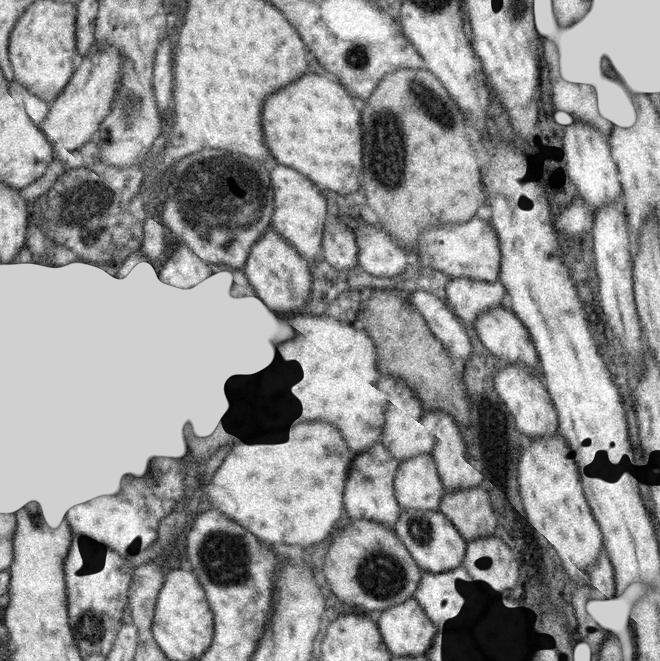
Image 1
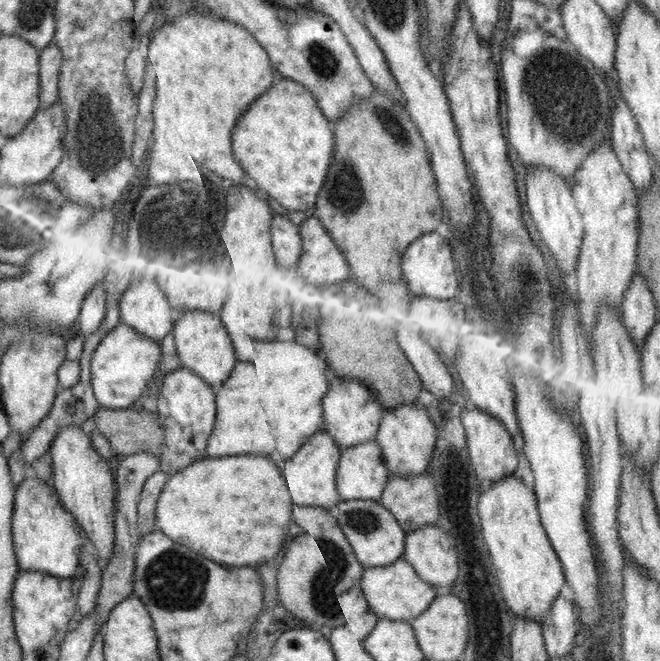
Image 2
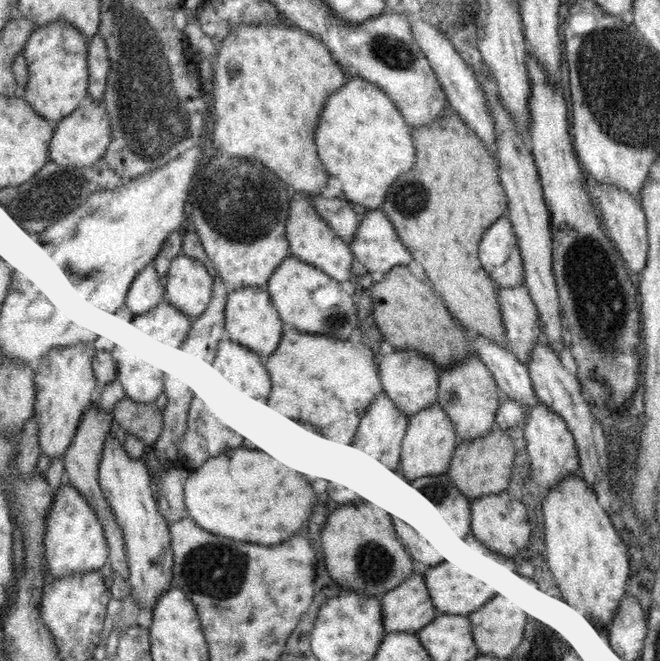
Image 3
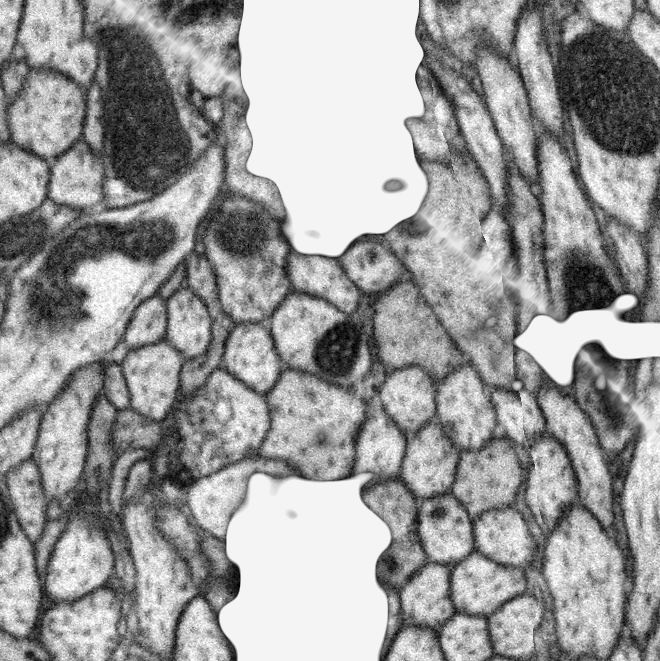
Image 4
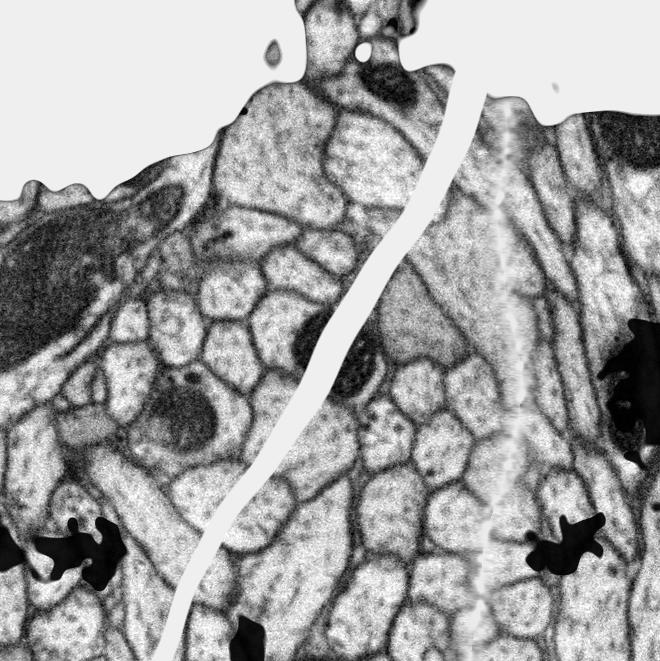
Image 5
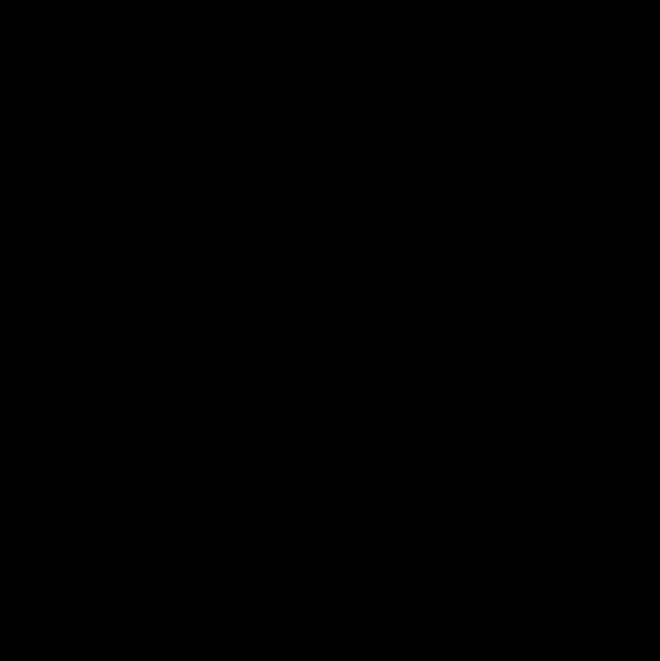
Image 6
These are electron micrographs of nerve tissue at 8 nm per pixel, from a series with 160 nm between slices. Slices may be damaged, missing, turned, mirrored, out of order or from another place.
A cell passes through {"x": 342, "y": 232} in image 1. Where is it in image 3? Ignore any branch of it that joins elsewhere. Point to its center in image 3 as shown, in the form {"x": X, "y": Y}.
{"x": 342, "y": 221}

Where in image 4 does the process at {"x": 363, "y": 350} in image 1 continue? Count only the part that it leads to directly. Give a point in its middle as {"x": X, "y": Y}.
{"x": 314, "y": 424}

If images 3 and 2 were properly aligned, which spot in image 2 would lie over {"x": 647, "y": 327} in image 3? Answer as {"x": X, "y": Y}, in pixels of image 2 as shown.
{"x": 581, "y": 345}

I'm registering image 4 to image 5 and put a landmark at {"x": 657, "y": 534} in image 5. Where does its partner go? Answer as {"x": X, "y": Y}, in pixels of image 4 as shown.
{"x": 647, "y": 530}

